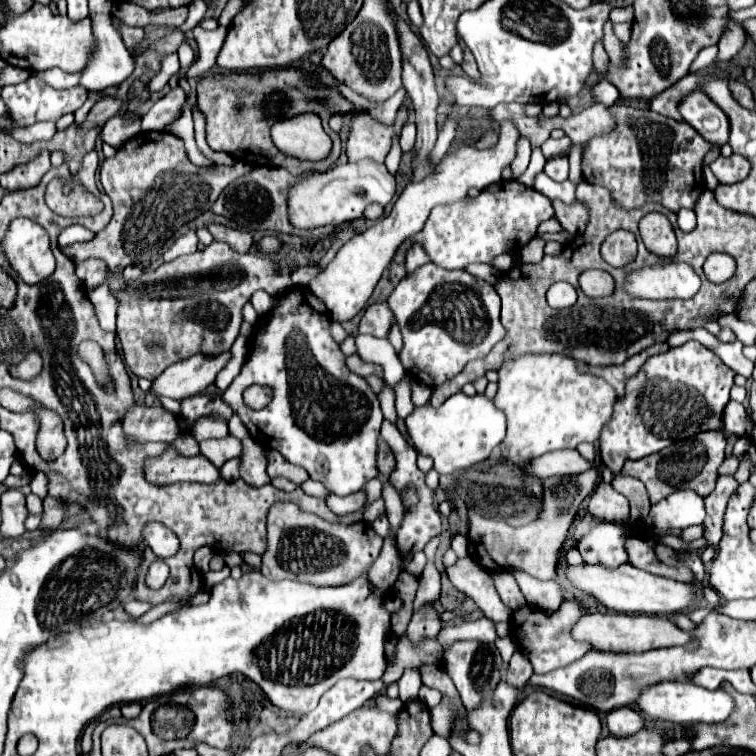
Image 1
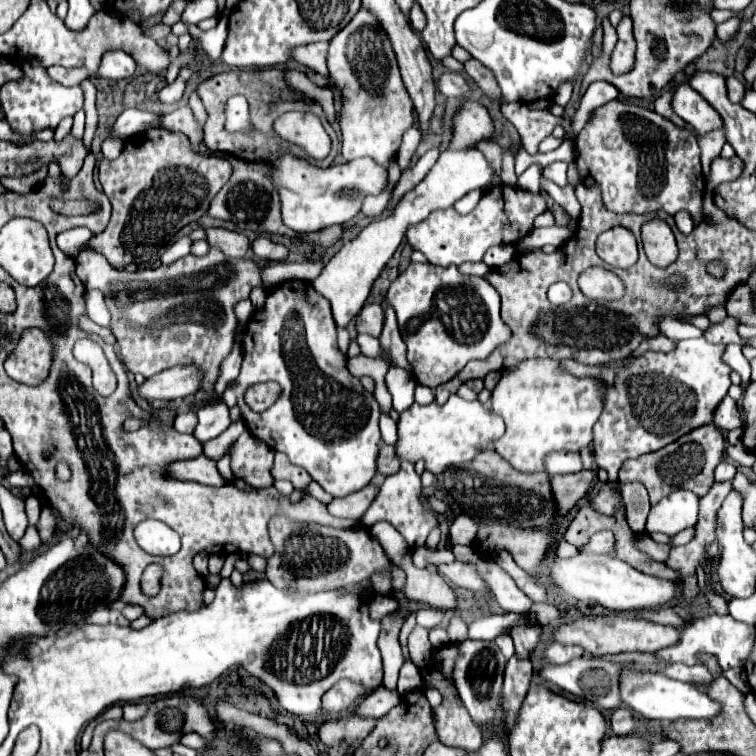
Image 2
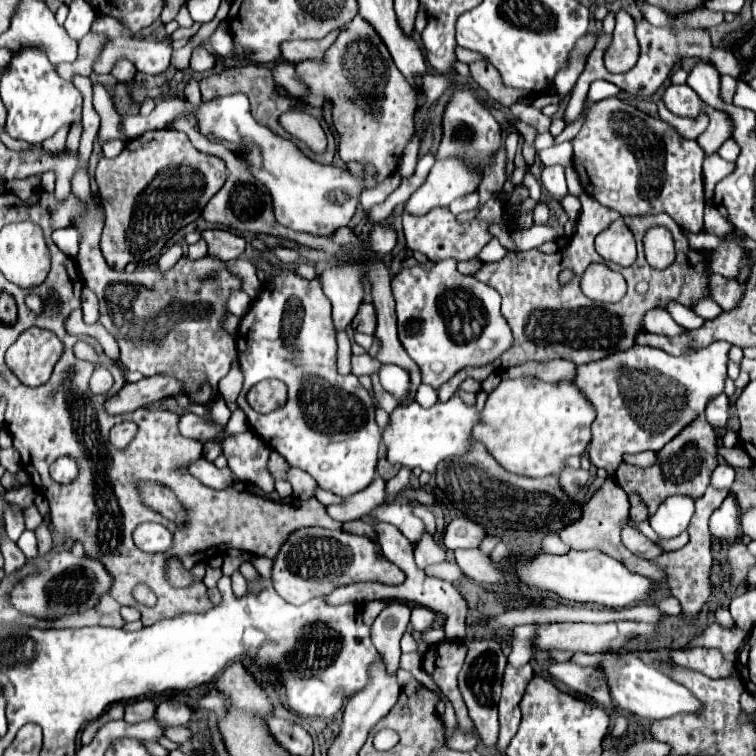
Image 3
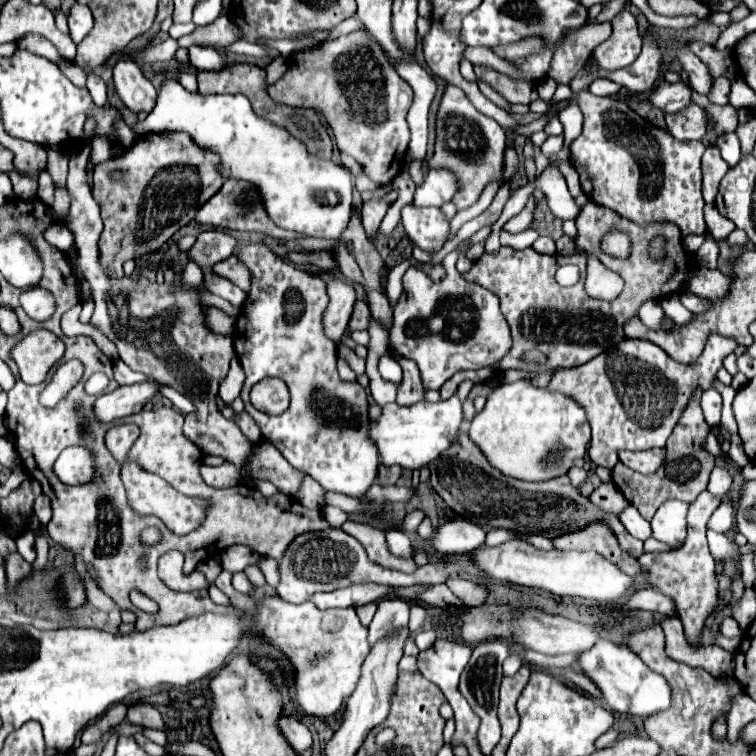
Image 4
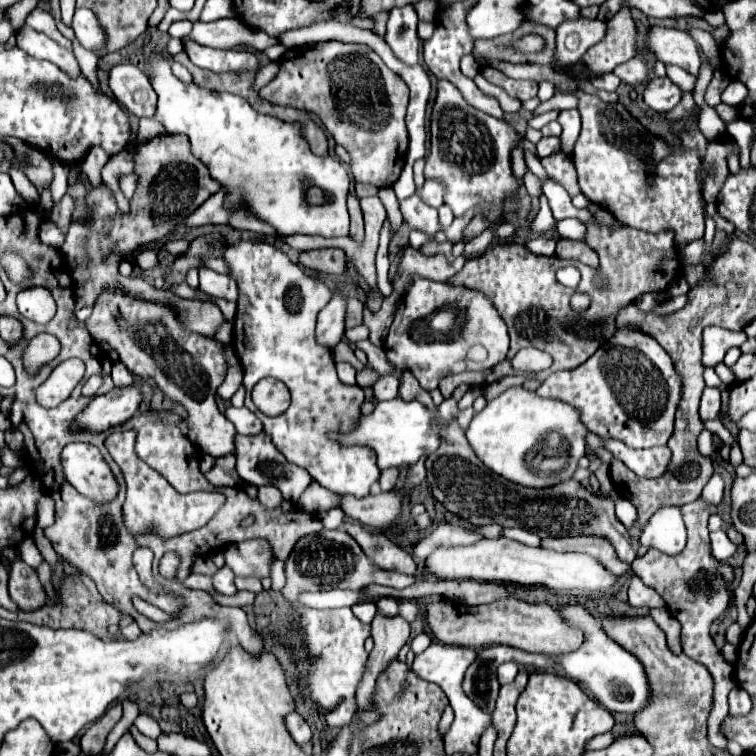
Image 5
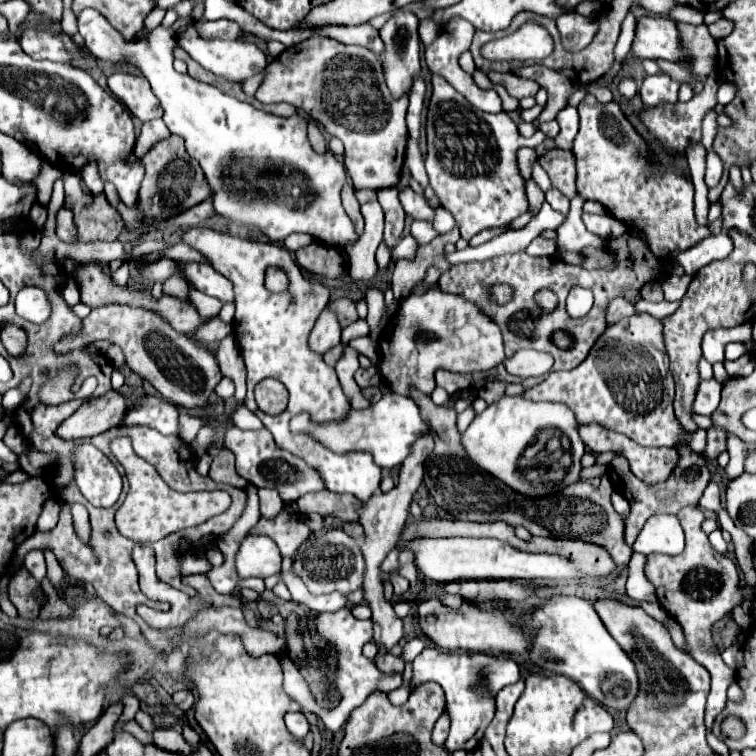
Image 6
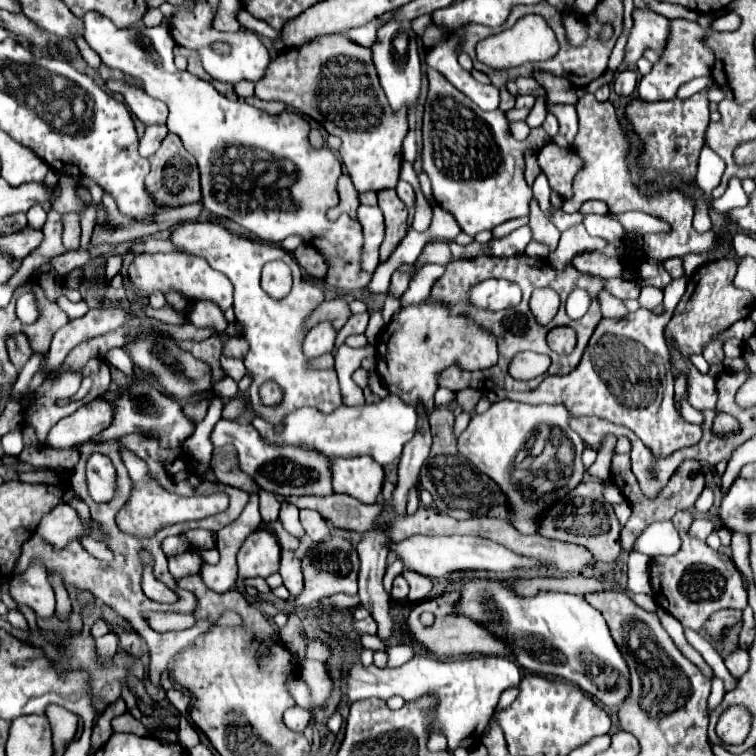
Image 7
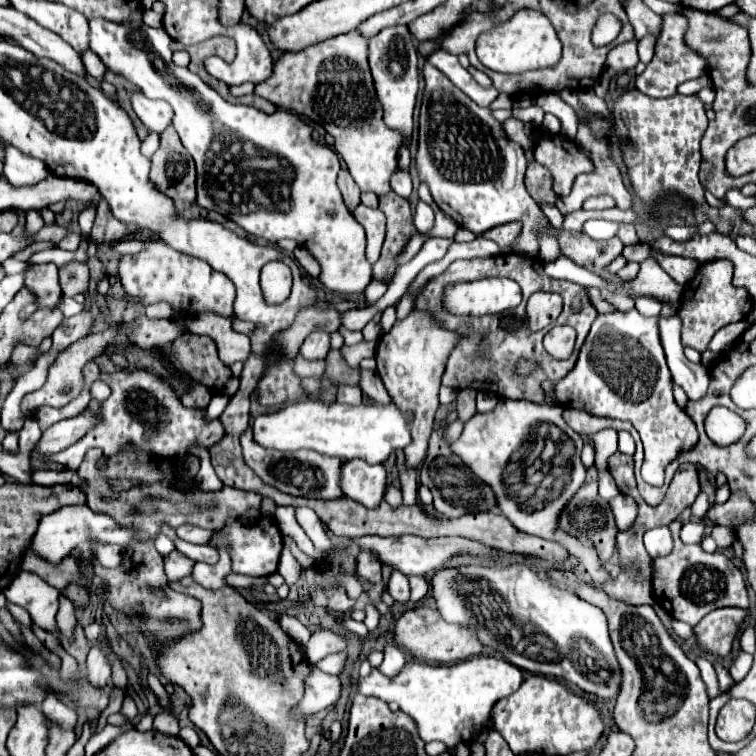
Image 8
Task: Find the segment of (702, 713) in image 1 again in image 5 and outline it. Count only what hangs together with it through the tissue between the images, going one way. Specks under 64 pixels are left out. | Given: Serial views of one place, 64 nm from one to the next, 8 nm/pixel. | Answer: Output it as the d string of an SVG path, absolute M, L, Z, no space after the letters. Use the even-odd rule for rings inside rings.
M564 606L560 610L560 614L570 626L578 626L586 634L586 642L582 644L582 648L578 648L572 654L556 656L556 662L564 668L568 678L582 684L610 712L636 714L636 712L644 710L650 704L654 692L652 692L652 684L648 680L648 674L644 672L644 666L640 666L640 660L636 656L632 656L630 652L626 652L620 644L616 644L598 626L598 622L592 618L592 614L586 608L582 608L582 606L568 606L566 608Z

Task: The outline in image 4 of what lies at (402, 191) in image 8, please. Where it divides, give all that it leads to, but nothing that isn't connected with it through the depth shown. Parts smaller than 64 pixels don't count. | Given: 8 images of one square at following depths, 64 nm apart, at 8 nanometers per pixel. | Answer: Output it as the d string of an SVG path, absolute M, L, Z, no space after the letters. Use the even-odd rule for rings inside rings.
M402 208L402 224L410 242L428 254L436 254L450 240L450 222L440 208Z

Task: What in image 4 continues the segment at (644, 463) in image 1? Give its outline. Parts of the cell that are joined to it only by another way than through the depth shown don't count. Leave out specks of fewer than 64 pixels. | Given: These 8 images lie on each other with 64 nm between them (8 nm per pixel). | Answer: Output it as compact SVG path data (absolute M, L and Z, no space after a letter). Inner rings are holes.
M700 392L692 398L688 408L684 410L678 426L672 432L672 438L666 442L666 458L658 472L640 474L618 462L612 470L612 482L620 488L626 500L654 500L654 498L696 498L702 490L706 490L710 472L714 468L714 456L704 448L706 436L710 434L710 426L706 424L700 412Z

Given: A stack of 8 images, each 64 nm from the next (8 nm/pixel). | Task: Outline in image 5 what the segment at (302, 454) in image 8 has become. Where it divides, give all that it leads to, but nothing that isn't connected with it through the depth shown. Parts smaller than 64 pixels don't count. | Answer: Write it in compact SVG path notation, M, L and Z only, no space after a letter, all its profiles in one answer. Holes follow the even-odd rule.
M260 432L258 436L242 436L242 434L238 434L236 436L236 460L238 460L236 470L238 470L238 474L240 474L242 480L246 480L248 484L254 484L254 486L272 484L290 502L296 502L300 498L300 494L306 490L306 486L312 482L312 476L304 468L300 468L296 464L290 464L276 450L276 446L272 444L270 436L264 434L264 432Z

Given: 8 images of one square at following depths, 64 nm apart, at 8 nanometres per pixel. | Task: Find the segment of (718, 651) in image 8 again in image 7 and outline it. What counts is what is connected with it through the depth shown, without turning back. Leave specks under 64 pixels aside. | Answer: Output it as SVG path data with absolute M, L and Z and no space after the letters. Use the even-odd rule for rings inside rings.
M720 610L712 614L712 618L706 622L706 630L712 638L720 638L724 628L734 626L740 620L742 620L742 610Z

